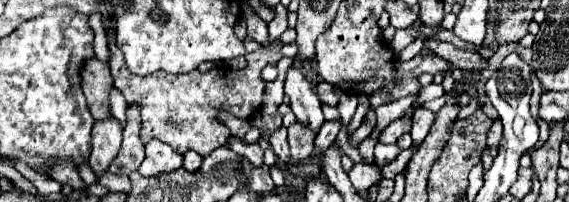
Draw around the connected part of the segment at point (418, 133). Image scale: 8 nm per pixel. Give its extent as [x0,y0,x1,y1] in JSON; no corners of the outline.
[411,108,435,144]

